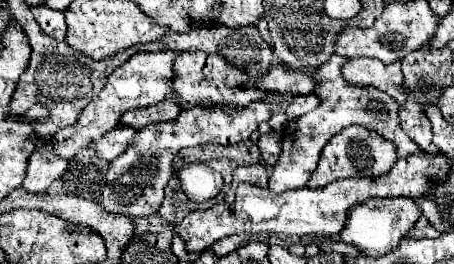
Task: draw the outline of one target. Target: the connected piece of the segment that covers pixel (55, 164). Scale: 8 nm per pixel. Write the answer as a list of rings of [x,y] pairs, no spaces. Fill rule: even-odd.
[[[46,141],[40,149],[36,149],[28,159],[26,179],[22,187],[30,193],[44,193],[54,179],[58,179],[68,167],[68,159],[56,157],[52,153],[52,143]]]

